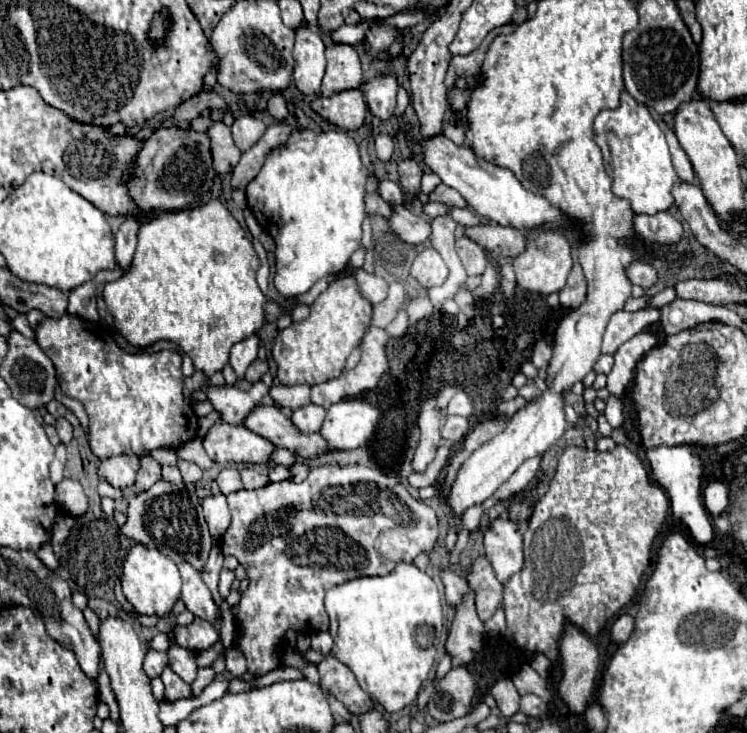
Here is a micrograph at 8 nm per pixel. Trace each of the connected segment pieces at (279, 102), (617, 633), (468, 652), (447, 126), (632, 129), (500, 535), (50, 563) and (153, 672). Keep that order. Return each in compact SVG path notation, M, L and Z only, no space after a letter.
M275 93L271 99L269 99L269 113L273 119L277 121L285 121L289 111L287 111L287 105L285 105L285 99L281 97L281 93Z
M621 615L615 623L613 623L613 627L611 627L611 637L613 637L613 641L617 641L617 643L623 643L623 641L627 641L629 639L629 635L631 635L631 631L633 631L633 625L635 625L635 619L631 617L631 615Z
M469 593L457 607L455 621L445 643L445 651L451 655L453 667L467 665L483 649L483 635L485 629L475 611L475 595Z
M445 121L443 135L449 137L455 145L465 145L465 127L463 125L453 125L451 121Z
M627 91L621 93L621 105L617 109L601 111L595 117L595 143L603 151L605 169L613 179L613 193L629 199L635 213L653 215L673 205L671 187L679 177L673 169L665 135L649 109L637 103Z
M503 519L491 521L489 531L485 531L485 557L497 579L505 585L523 567L523 535L519 527Z
M43 543L37 551L37 557L49 567L49 569L57 569L57 559L55 559L55 553L53 553L53 547L51 543Z
M151 649L151 651L147 651L147 655L145 655L143 669L145 669L145 673L153 679L153 677L159 677L159 675L161 675L161 671L163 671L165 665L167 665L167 661L169 661L167 651L155 651L155 649Z

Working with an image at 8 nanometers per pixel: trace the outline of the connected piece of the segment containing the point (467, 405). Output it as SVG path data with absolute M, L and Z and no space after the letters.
M459 391L451 401L449 401L449 407L447 407L447 413L449 415L461 415L461 417L471 417L473 413L473 405L471 405L471 399L465 391Z

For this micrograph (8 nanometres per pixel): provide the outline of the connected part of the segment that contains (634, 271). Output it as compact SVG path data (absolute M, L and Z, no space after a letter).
M645 261L633 263L627 269L627 275L629 275L631 283L641 285L643 289L649 289L649 287L653 287L657 283L657 269L651 263L645 263Z

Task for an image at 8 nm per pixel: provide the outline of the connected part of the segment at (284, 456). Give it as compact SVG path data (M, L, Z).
M283 447L273 449L273 453L271 453L271 461L273 463L281 463L285 467L291 467L295 459L297 459L297 455L291 455L291 451L283 451Z

